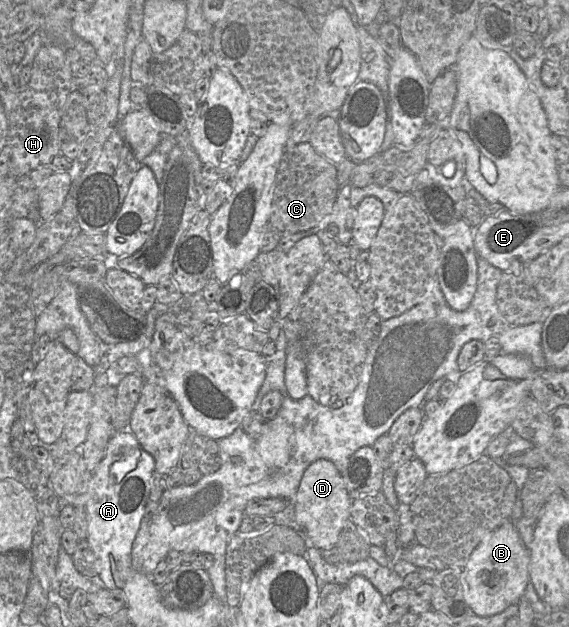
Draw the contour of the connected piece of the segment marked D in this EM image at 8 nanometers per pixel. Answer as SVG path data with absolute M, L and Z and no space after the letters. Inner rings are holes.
M318 459L305 470L295 495L294 525L305 537L308 547L323 551L337 545L337 542L350 518L350 499L344 480L336 466L328 459Z

